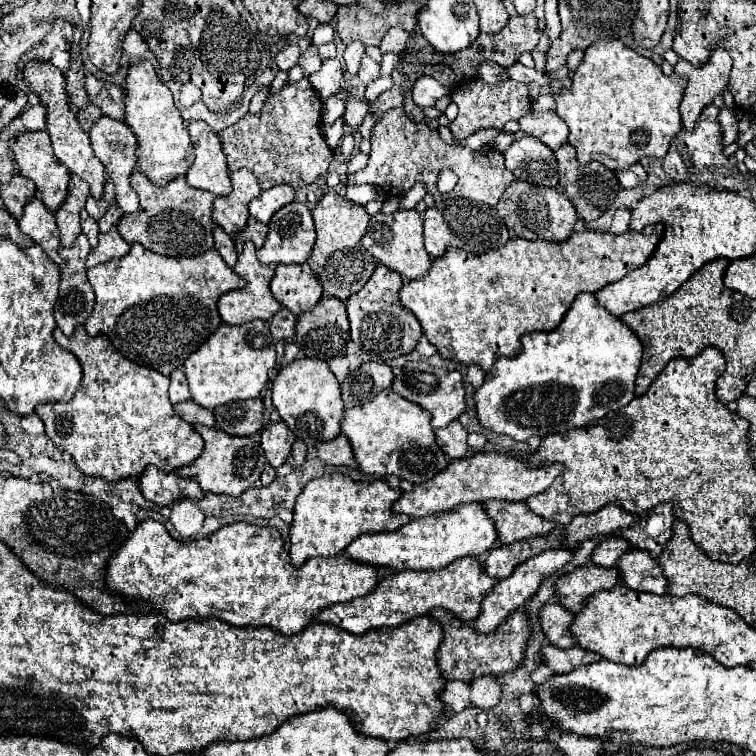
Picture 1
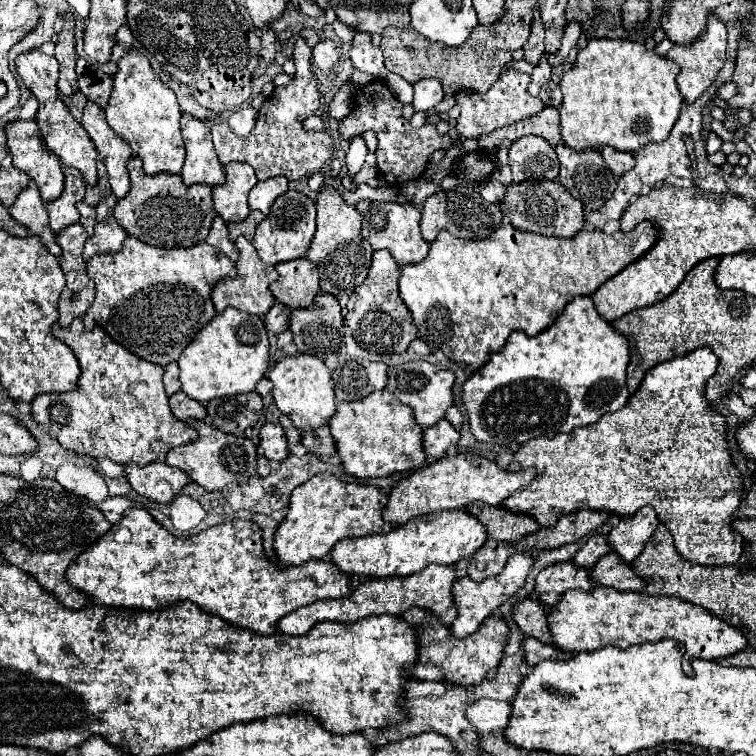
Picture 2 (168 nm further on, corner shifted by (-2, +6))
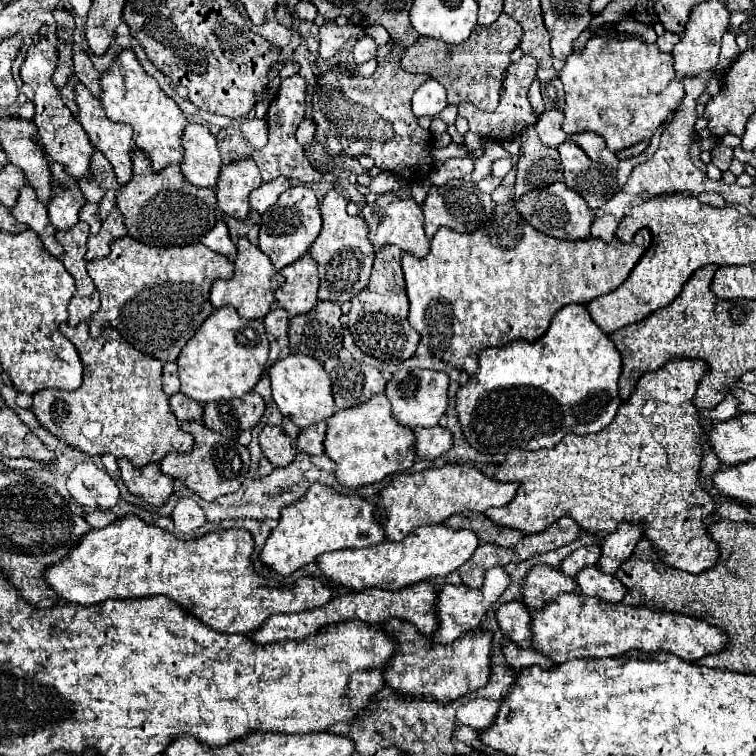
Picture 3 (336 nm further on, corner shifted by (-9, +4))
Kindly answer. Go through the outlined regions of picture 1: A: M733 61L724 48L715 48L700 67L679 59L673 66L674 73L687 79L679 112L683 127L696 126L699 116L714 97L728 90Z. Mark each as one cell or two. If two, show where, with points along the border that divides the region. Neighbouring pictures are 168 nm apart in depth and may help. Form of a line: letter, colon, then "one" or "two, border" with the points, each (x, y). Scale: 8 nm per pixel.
A: one

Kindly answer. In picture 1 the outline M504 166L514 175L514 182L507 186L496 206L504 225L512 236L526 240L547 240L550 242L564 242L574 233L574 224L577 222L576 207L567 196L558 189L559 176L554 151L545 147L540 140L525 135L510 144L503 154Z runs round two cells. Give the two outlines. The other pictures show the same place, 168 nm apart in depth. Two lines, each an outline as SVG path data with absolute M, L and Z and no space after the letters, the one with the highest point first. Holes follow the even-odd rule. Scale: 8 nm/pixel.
M525 135L510 144L508 150L503 154L504 166L514 175L515 180L523 180L548 188L558 188L559 176L554 151L545 147L540 140Z
M515 180L507 186L496 206L504 225L512 236L526 240L564 242L574 233L577 222L576 207L558 188L548 188L523 180Z

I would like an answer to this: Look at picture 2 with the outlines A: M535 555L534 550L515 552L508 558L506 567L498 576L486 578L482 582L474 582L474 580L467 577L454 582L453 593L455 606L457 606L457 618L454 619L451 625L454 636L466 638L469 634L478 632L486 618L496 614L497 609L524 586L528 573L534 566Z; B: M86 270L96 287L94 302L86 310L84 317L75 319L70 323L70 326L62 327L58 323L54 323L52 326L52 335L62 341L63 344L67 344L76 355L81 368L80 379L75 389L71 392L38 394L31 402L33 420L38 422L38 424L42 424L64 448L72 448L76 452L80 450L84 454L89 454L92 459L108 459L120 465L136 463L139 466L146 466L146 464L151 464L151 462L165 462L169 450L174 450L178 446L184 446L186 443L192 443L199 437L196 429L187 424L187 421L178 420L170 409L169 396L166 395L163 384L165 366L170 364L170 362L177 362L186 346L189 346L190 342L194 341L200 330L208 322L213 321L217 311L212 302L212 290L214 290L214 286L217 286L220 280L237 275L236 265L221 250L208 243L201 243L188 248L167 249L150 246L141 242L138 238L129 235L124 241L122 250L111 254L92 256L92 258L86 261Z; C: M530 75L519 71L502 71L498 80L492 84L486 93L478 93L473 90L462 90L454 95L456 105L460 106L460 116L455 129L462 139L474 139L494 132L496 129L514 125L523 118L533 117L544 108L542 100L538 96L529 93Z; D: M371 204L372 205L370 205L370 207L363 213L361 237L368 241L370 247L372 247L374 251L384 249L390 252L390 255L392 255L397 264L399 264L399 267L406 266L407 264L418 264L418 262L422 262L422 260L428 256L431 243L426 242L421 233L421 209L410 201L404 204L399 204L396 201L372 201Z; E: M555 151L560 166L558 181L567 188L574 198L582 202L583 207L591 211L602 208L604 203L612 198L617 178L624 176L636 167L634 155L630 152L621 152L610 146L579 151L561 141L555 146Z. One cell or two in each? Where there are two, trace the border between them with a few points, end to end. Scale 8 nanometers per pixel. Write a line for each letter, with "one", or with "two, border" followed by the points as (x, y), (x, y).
A: one
B: two, border (81, 319), (88, 330), (99, 325), (129, 351), (164, 367)
C: one
D: one
E: two, border (599, 149), (598, 152), (605, 164), (616, 178)

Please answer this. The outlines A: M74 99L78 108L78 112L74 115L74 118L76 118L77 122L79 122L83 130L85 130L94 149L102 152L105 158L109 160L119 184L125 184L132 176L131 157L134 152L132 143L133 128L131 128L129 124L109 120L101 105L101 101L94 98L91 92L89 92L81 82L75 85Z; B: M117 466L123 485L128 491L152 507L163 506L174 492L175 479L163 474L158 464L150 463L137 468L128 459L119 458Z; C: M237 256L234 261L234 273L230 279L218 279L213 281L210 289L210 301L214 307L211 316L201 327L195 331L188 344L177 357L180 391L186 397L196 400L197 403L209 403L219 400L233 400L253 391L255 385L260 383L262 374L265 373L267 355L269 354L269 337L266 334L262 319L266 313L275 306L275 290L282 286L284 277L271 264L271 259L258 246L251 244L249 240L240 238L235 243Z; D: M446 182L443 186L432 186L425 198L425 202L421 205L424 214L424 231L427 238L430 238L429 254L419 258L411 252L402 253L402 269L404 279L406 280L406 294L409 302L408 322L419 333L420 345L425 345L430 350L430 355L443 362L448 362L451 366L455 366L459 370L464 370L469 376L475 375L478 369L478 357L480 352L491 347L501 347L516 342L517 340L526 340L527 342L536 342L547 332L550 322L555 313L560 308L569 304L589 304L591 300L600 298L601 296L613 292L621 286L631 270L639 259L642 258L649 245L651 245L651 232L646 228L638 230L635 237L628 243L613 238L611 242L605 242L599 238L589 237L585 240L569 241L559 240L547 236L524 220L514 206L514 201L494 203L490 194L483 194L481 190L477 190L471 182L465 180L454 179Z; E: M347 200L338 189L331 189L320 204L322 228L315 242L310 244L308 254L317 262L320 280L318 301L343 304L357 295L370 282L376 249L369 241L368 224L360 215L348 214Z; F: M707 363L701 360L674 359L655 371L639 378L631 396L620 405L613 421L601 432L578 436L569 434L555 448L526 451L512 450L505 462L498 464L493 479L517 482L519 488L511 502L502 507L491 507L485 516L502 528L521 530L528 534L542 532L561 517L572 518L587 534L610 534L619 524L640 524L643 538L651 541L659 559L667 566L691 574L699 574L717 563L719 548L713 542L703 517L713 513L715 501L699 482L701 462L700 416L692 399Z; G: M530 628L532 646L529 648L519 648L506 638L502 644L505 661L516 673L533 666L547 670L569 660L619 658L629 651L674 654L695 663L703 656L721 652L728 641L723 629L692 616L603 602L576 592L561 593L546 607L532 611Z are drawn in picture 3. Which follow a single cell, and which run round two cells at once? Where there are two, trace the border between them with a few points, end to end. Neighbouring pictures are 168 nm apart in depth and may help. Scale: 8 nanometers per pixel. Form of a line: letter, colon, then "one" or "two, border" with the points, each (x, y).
A: one
B: one
C: two, border (214, 309), (221, 305), (229, 304), (244, 317), (261, 319)
D: two, border (494, 203), (490, 217), (475, 230), (461, 232), (441, 226), (432, 239)
E: one
F: one
G: two, border (530, 647), (542, 653), (556, 664)

